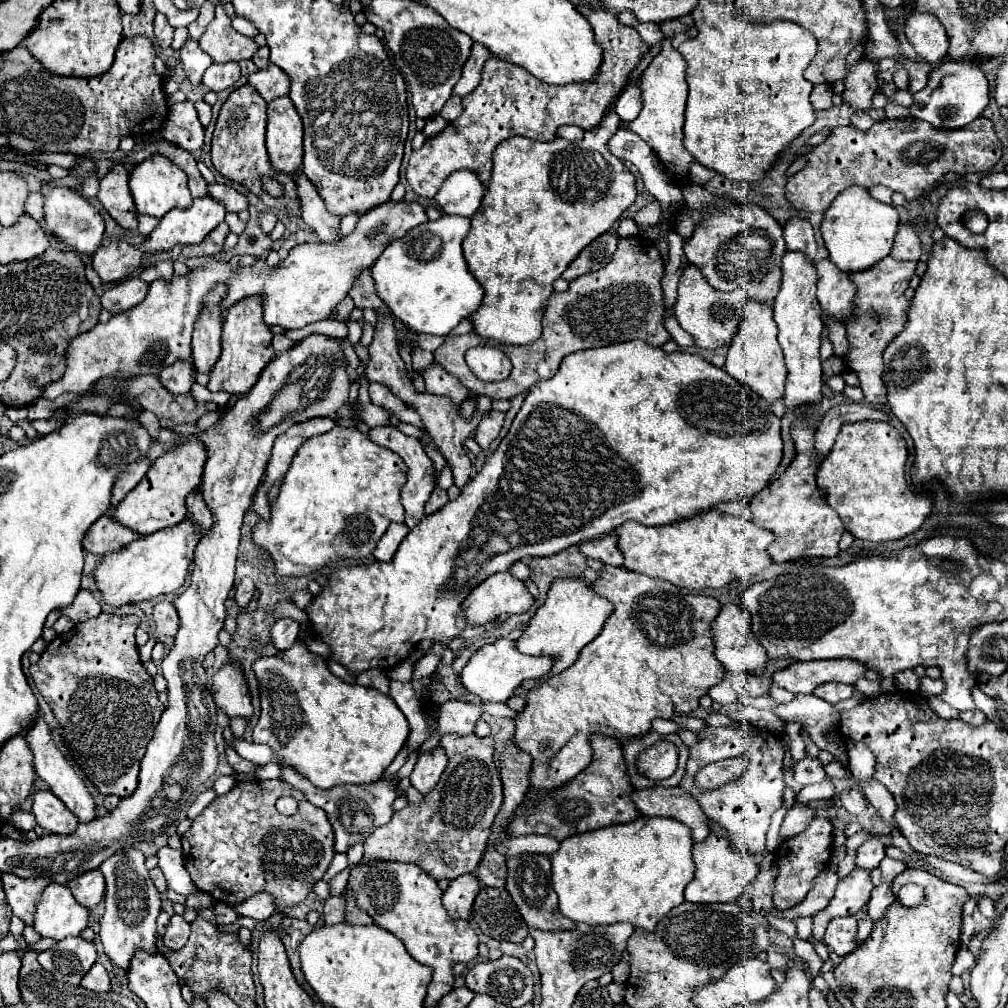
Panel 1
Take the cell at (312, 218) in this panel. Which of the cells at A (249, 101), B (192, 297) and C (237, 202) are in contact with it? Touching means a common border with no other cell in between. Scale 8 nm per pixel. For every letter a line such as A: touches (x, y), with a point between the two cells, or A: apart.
A: touches (296, 186)
B: touches (331, 243)
C: apart

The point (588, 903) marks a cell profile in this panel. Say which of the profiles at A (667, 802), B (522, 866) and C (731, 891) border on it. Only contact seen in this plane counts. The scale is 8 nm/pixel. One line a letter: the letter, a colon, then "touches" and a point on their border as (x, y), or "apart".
A: touches (673, 819)
B: touches (557, 895)
C: touches (693, 873)

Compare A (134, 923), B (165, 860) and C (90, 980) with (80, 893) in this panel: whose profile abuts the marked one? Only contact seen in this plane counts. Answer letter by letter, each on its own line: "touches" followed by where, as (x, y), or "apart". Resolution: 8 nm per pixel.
A: touches (104, 881)
B: apart
C: apart

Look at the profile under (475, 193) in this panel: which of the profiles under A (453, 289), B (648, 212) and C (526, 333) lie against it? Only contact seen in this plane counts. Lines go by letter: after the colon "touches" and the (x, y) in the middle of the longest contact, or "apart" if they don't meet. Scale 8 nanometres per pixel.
A: touches (455, 215)
B: apart
C: touches (479, 203)

